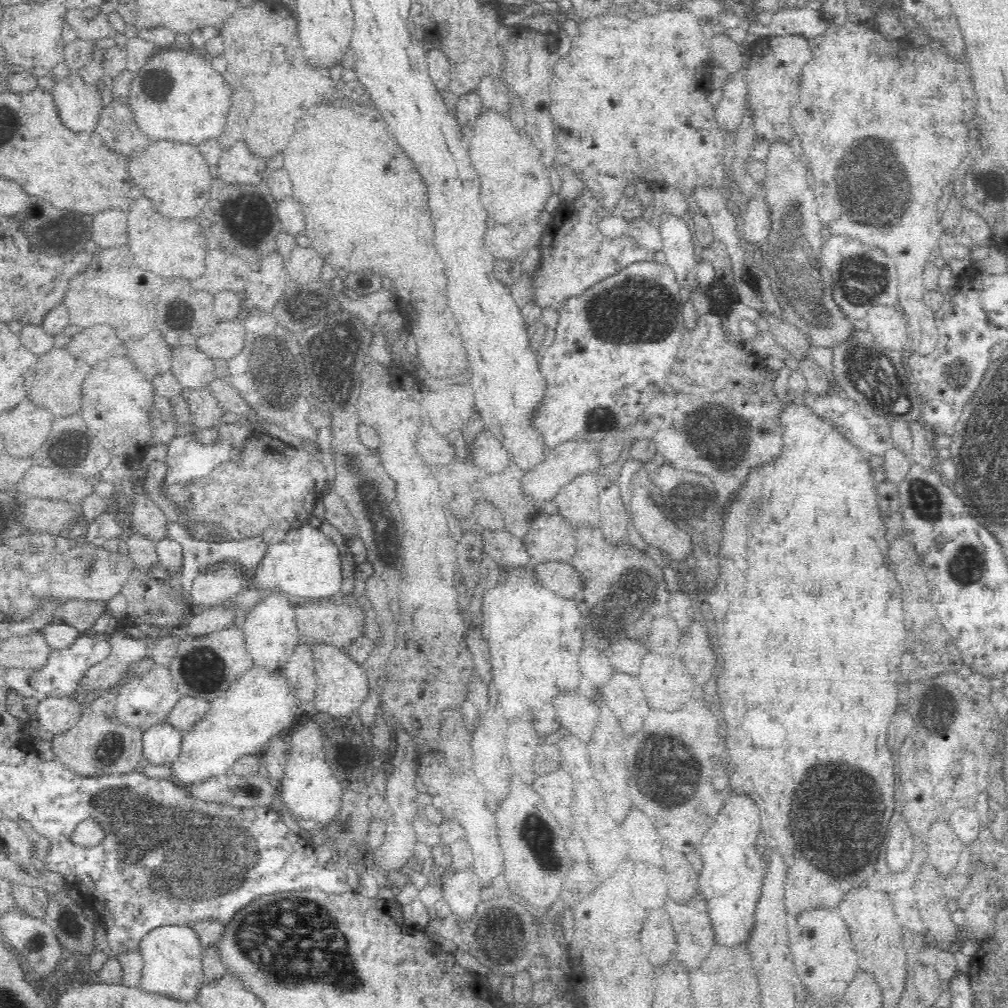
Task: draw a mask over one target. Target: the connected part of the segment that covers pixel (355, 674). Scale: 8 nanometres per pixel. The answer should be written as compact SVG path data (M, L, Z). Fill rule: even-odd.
M318 644L314 648L314 656L316 656L317 682L314 701L317 711L327 713L333 718L340 718L358 709L358 706L362 706L362 700L368 694L368 678L364 668L356 664L350 658L350 654L344 654L342 650L328 644Z

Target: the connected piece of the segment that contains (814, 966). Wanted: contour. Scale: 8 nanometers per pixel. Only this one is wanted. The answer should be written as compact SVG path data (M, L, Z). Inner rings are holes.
M812 908L808 912L798 914L796 926L790 926L790 948L802 982L812 989L810 994L815 993L814 988L824 988L822 992L825 993L818 1000L818 1006L827 1004L831 992L840 994L852 978L852 974L856 972L856 952L850 946L848 928L842 922L842 918L832 910Z

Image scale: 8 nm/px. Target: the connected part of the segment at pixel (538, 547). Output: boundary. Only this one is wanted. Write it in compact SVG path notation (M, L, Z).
M540 518L540 522L532 522L524 546L528 546L532 562L564 562L564 558L572 558L572 550L576 550L576 534L572 534L560 518Z

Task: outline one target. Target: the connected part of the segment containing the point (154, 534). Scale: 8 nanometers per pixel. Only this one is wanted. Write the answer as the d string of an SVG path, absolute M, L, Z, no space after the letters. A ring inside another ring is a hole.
M143 488L138 490L136 504L132 510L132 522L128 525L130 530L151 539L154 543L168 538L166 516L164 512L148 498Z

